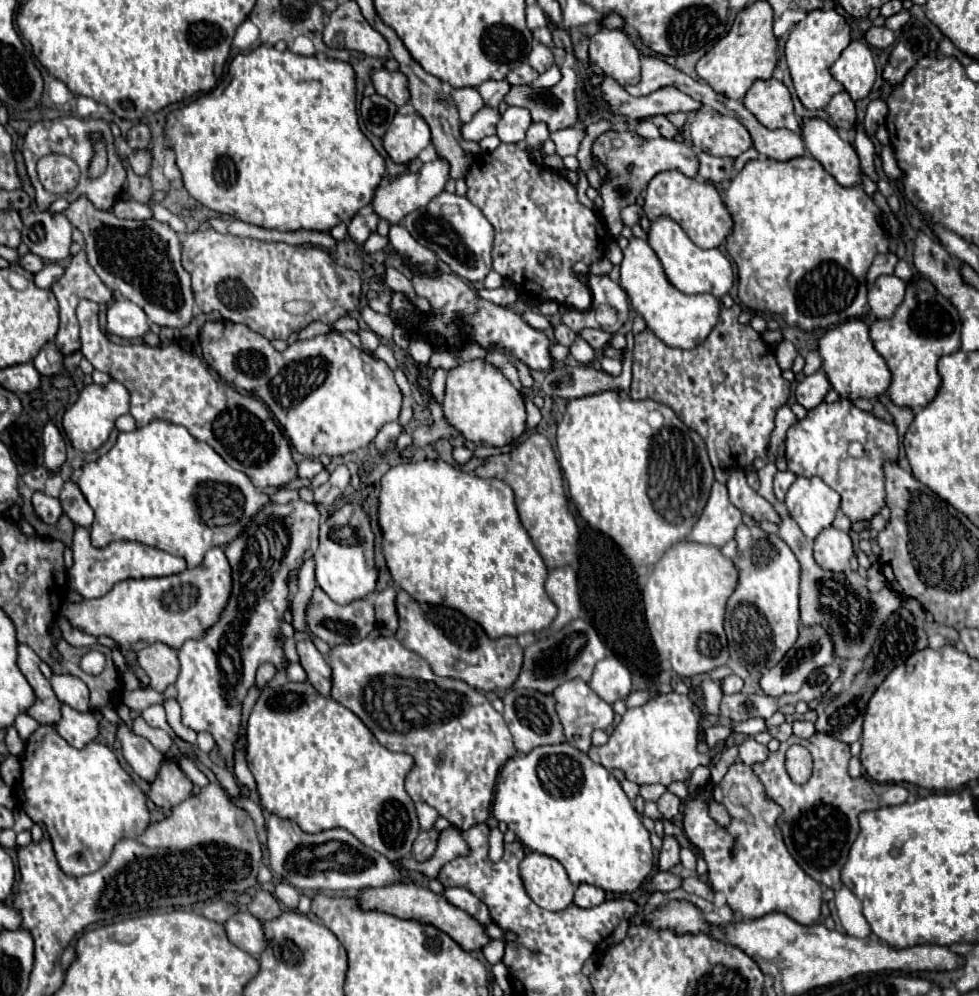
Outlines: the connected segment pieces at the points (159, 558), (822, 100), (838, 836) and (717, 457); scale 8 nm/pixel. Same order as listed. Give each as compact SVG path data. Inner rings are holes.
M84 527L74 529L72 551L74 551L74 565L68 571L68 581L70 581L70 587L76 593L80 593L84 599L104 597L114 587L114 583L124 581L124 579L166 577L166 575L186 571L186 561L182 557L174 557L166 551L160 551L160 549L154 549L136 541L118 541L102 549L96 549L90 545L90 531Z
M814 9L806 15L804 21L794 25L786 41L786 63L790 69L790 77L802 105L810 111L824 109L834 93L840 93L844 87L830 75L832 63L840 57L840 53L850 43L850 27L842 15L836 11L822 11Z
M816 733L810 739L800 739L792 735L788 741L780 743L780 749L776 753L770 753L766 761L752 765L756 777L762 781L766 789L766 797L782 807L778 827L784 835L784 843L790 855L810 877L814 877L818 883L830 889L842 887L840 869L848 859L850 845L858 837L858 815L862 811L874 811L878 807L902 805L908 799L908 791L902 785L894 783L876 785L866 777L852 779L848 775L848 761L850 761L850 747L846 743L836 741L834 737L824 733ZM796 743L806 745L806 749L814 757L812 777L804 785L796 785L786 771L786 751Z
M732 305L730 309L720 311L720 319L704 343L690 351L672 349L664 345L650 329L644 329L636 335L634 345L634 365L632 365L632 399L652 399L674 409L680 421L694 429L706 443L712 467L732 469L732 467L752 467L756 457L766 457L766 447L770 433L774 431L774 417L778 409L790 397L790 383L782 377L772 349L768 349L762 337L750 327L738 323L740 307Z

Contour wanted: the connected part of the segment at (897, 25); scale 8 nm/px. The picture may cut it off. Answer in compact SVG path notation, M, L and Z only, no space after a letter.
M902 9L900 13L896 13L896 15L888 17L884 25L886 25L888 29L892 29L892 31L898 31L898 29L902 29L902 27L904 27L908 21L910 21L910 13L908 13L906 9Z

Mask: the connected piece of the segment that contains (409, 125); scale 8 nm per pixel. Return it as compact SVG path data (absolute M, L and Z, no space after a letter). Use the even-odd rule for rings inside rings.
M396 113L386 135L382 137L382 143L392 161L404 165L416 159L420 151L430 145L430 129L420 115Z

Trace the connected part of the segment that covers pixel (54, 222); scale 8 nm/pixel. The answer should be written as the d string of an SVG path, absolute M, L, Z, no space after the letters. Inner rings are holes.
M34 209L22 221L22 241L34 255L52 263L70 257L72 225L62 213Z

